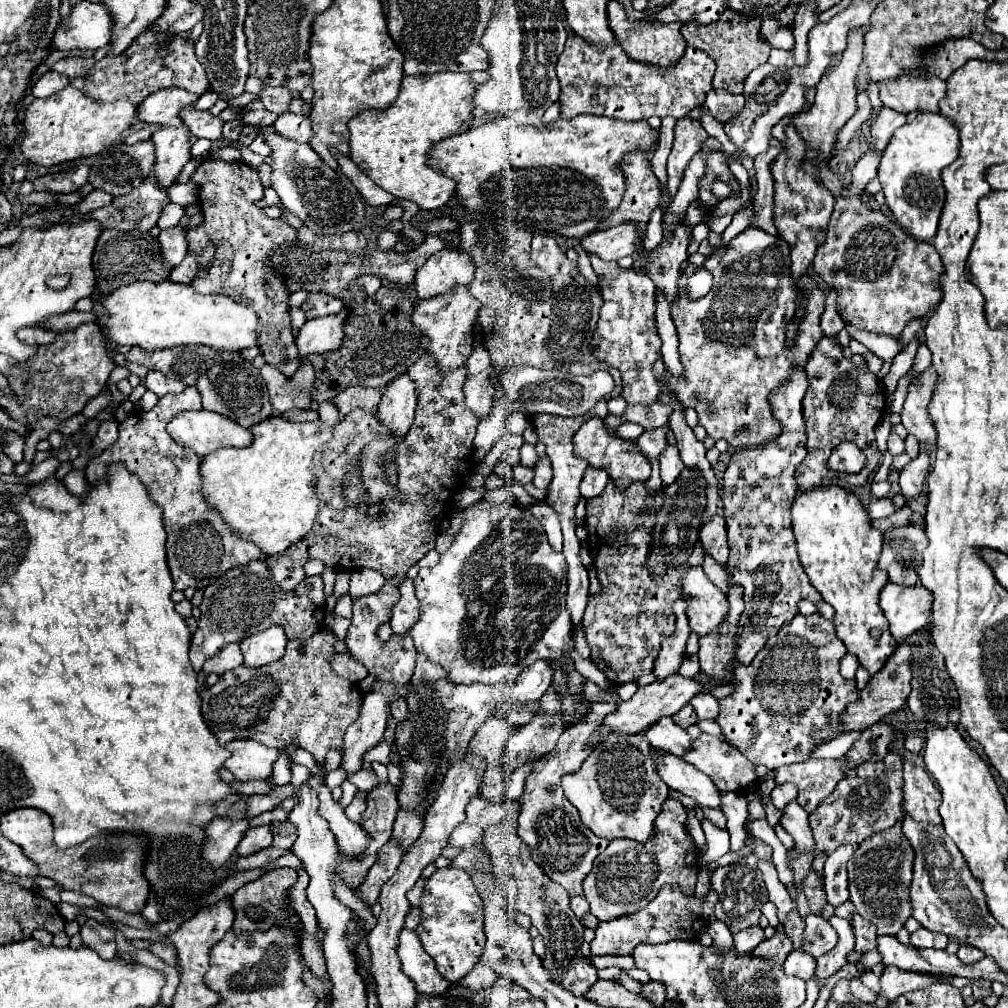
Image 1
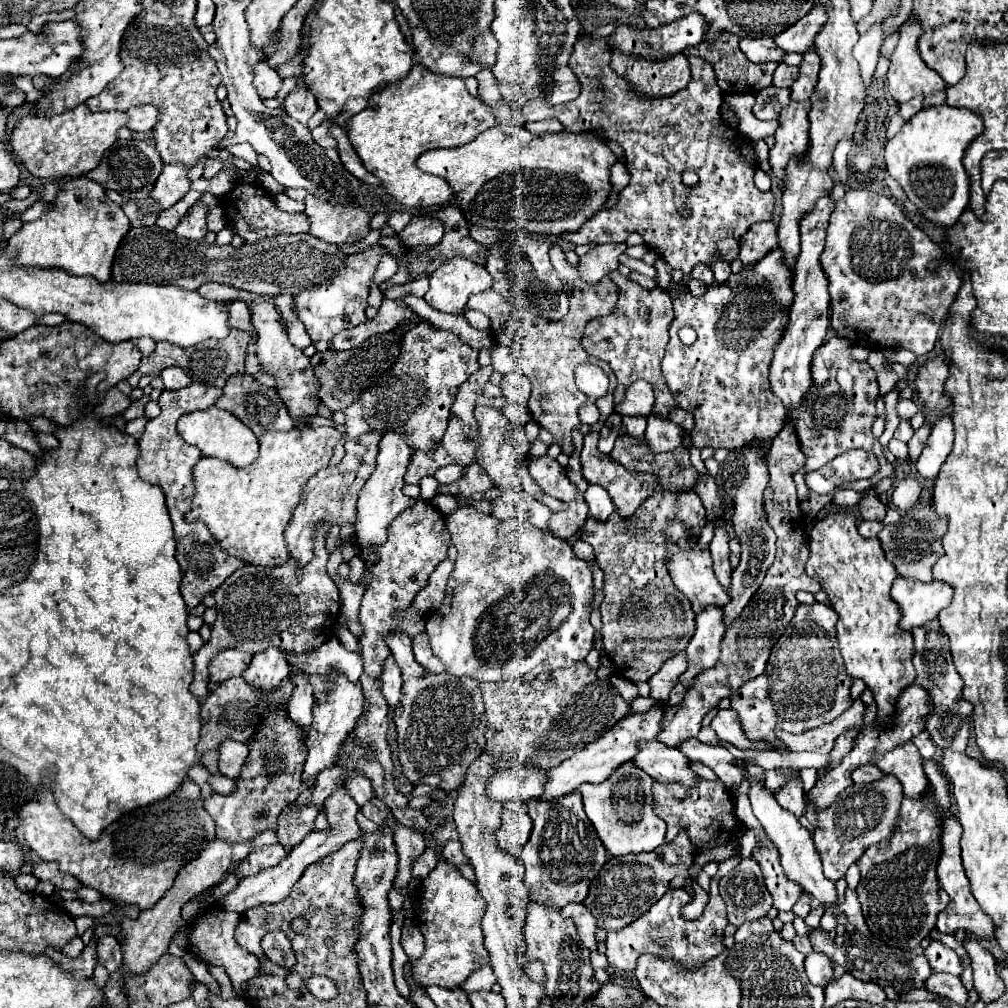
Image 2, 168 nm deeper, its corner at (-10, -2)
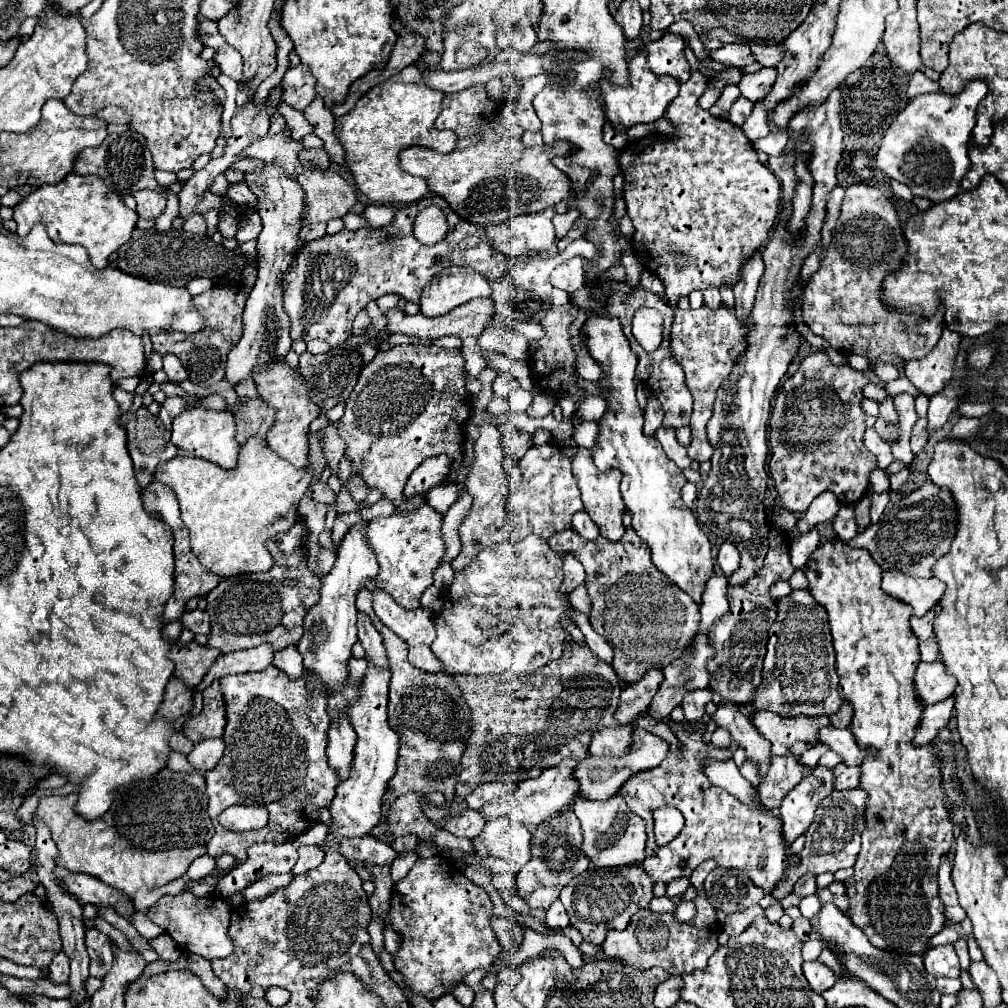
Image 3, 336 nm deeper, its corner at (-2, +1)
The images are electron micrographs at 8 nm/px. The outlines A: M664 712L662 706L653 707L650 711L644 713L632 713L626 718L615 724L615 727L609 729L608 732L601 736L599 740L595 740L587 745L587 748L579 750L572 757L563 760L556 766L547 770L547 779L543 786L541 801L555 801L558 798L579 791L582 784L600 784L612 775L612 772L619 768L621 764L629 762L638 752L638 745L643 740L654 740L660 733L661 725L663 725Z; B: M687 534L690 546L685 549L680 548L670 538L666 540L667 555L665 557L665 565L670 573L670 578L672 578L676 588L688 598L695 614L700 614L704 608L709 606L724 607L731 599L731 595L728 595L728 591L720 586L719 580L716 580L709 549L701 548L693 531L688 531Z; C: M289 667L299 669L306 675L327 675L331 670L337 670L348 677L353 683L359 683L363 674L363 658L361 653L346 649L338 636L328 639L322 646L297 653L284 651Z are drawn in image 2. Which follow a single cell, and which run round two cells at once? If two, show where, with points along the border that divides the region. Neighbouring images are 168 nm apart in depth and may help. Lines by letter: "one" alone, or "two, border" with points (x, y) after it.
A: one
B: one
C: one

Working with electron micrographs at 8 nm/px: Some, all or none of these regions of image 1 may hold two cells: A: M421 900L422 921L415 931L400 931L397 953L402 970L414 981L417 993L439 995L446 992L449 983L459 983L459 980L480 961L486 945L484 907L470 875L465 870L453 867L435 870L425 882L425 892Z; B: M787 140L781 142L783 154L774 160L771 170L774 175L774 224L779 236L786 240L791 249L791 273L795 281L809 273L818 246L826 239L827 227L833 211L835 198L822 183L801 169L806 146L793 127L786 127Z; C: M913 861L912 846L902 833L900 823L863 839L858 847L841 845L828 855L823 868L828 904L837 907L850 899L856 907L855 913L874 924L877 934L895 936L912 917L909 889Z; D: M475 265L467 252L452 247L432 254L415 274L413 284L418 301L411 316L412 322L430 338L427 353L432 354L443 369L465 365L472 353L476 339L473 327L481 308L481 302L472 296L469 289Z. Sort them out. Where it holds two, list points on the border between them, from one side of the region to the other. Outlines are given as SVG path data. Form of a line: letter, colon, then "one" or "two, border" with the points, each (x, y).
A: two, border (415, 930), (423, 949), (433, 959), (435, 969), (448, 983)
B: one
C: two, border (855, 847), (846, 865), (850, 898)
D: two, border (468, 286), (457, 284), (452, 289), (441, 294), (433, 295), (426, 299), (418, 299)

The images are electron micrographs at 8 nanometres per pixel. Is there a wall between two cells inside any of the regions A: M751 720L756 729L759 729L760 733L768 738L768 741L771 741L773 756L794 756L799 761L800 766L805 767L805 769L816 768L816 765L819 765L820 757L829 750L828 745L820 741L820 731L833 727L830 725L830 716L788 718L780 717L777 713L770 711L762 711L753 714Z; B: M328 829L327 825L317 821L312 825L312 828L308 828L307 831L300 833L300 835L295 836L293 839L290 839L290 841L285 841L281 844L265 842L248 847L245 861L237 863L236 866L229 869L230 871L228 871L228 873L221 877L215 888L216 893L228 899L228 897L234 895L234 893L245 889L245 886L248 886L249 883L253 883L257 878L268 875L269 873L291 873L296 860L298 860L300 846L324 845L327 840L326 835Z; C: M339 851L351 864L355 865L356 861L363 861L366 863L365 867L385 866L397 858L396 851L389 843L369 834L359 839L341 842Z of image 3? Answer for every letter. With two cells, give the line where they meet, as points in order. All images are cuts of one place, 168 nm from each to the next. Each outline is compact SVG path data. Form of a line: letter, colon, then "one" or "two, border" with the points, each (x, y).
A: two, border (820, 742), (808, 748), (799, 758)
B: one
C: one

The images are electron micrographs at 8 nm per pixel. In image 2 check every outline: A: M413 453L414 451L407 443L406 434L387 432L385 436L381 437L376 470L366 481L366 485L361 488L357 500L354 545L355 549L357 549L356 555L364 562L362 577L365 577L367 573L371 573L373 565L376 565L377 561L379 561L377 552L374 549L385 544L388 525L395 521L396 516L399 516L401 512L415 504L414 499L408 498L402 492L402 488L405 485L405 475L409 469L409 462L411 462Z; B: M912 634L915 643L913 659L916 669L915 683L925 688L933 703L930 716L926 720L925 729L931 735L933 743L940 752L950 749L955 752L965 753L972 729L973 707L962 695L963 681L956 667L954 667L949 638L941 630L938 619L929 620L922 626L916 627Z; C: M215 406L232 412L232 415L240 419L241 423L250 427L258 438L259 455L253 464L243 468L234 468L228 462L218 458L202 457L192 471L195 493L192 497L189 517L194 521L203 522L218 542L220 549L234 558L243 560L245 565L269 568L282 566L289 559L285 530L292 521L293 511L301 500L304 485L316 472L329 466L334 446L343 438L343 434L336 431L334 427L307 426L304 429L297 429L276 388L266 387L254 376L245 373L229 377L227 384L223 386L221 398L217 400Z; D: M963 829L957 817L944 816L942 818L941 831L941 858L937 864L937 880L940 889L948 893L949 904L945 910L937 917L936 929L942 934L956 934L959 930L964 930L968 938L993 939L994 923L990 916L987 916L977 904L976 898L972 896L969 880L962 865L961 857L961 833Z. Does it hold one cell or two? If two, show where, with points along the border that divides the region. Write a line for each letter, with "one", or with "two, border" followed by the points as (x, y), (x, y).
A: one
B: one
C: two, border (294, 427), (288, 431), (269, 430), (256, 436)
D: one

